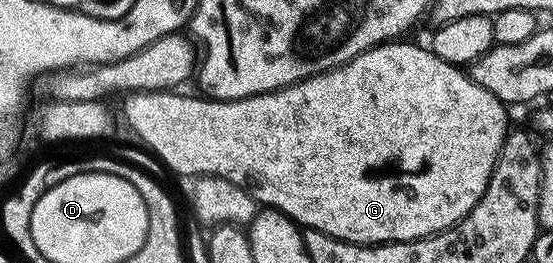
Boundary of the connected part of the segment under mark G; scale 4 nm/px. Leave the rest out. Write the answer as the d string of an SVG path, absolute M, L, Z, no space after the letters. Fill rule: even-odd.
M410 40L386 43L385 53L394 54L398 50L398 73L390 80L382 72L360 72L361 63L357 61L349 62L347 65L330 70L315 78L304 80L295 86L284 88L280 92L282 98L290 98L293 94L306 94L309 90L312 101L318 102L322 98L322 114L327 118L327 122L323 126L314 122L311 126L300 127L294 134L295 140L298 141L298 147L282 146L282 130L288 129L290 122L284 115L278 114L278 100L280 100L278 94L261 94L255 98L245 98L235 102L216 102L205 96L185 98L182 92L132 94L125 99L126 107L123 108L122 114L126 117L131 132L148 149L154 150L155 156L174 174L183 174L186 178L192 177L193 174L200 174L199 176L205 176L207 179L230 181L232 184L238 185L239 188L249 191L251 197L263 207L281 210L293 222L298 223L299 227L310 232L319 230L341 242L351 242L361 246L415 242L418 239L431 238L434 235L444 233L460 220L464 220L464 216L468 216L468 212L472 212L472 208L476 208L476 204L480 204L484 192L488 192L488 184L492 180L494 170L498 167L506 137L510 135L512 129L512 123L510 123L511 111L506 103L500 101L492 92L488 92L488 88L480 88L480 84L476 84L470 79L469 73L440 60L433 50L425 45L422 46L413 46Z

